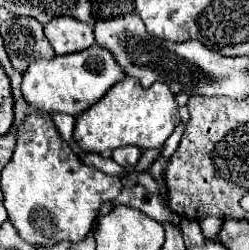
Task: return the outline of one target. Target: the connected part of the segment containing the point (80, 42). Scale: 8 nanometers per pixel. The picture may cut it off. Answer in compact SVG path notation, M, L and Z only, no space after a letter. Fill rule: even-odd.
M70 16L54 18L44 26L44 32L58 56L80 52L94 46L92 26Z

